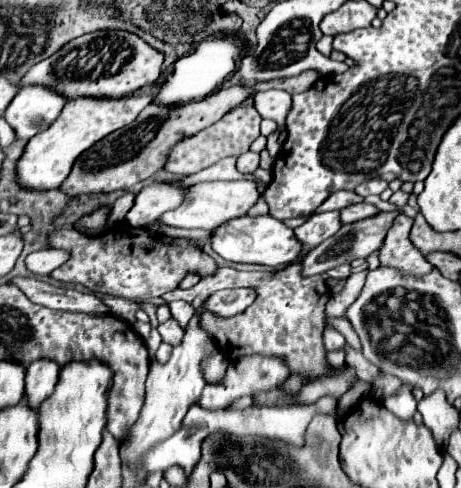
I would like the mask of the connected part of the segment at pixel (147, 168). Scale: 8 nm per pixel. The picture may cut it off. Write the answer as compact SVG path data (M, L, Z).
M302 72L302 74L290 76L286 80L268 80L262 84L256 82L250 88L242 86L242 84L236 84L230 88L220 88L200 102L188 102L188 104L180 104L180 106L160 106L160 104L152 102L146 110L140 112L140 116L136 118L136 122L132 126L116 130L116 132L108 134L106 138L102 138L98 144L94 144L94 148L88 148L76 160L70 176L64 180L60 190L68 196L102 194L102 192L124 190L124 188L128 190L128 186L134 186L136 182L146 180L152 174L156 174L162 168L162 164L166 162L166 152L178 140L192 136L192 134L200 132L202 128L218 122L234 106L238 106L246 98L250 98L252 92L280 88L280 90L286 90L288 94L296 94L296 92L310 90L316 80L318 80L318 72Z

